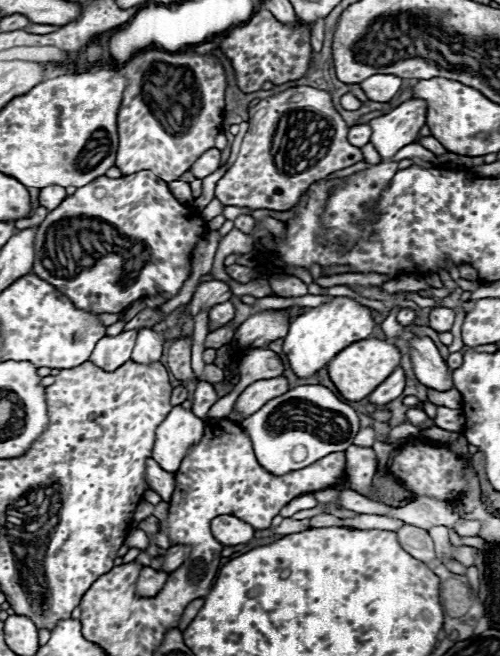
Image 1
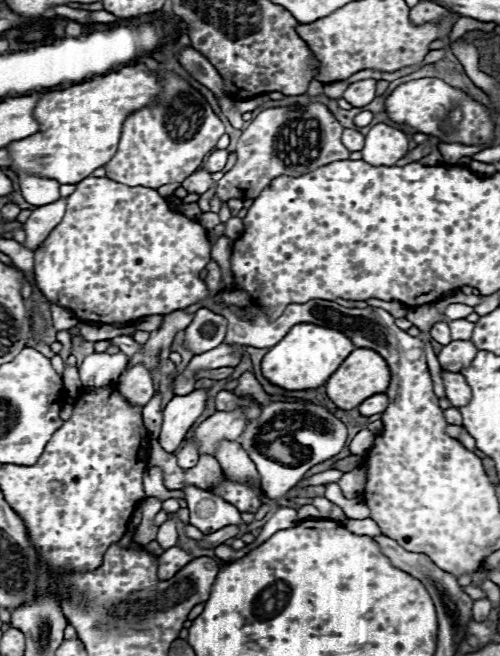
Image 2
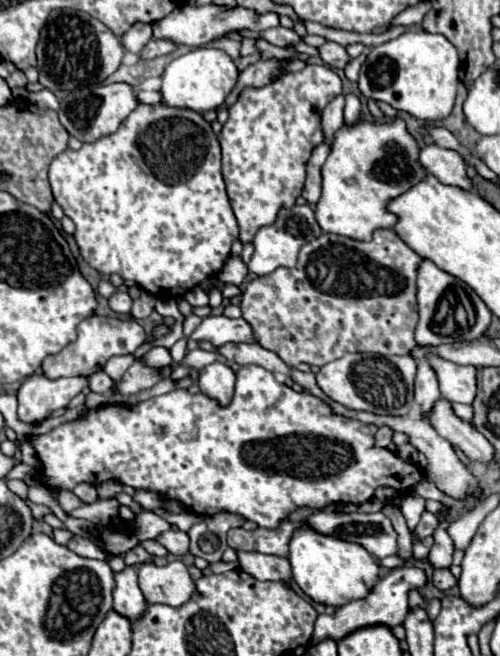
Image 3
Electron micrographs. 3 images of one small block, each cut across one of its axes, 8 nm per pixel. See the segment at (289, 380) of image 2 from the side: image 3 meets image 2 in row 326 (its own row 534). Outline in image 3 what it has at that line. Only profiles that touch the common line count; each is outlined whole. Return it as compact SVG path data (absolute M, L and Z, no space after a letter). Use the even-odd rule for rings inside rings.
M302 524L294 530L290 538L288 560L292 566L292 578L302 592L312 600L330 606L340 606L350 600L358 600L358 596L366 596L370 584L374 584L374 580L380 576L374 556L368 554L360 544L320 534L308 524Z

